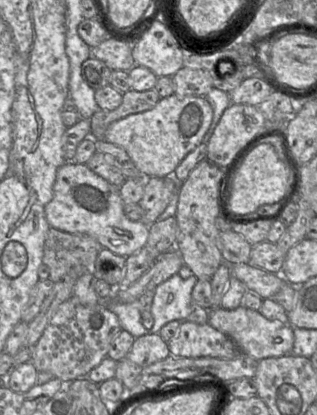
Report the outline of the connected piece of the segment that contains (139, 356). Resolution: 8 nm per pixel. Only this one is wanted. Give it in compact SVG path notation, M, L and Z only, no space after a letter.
M159 333L135 338L126 358L141 368L161 361L170 355L168 342Z

